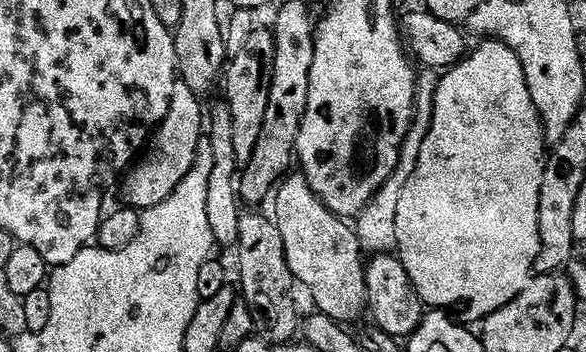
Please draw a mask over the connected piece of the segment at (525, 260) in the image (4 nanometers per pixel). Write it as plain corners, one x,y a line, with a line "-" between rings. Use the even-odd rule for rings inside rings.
484,40
481,43
476,51
473,49
456,66
451,66
440,74
440,83
434,96
432,123
426,140
422,144
422,152
418,152
418,164
414,168
414,176
408,178
406,188
402,192
402,200
398,200
398,228
396,229
396,250
400,263
406,268
425,307
452,308
448,306
456,306
459,302
465,302
469,312
477,320
483,320
498,308
510,304
510,300
518,297
522,288
526,288
528,279
533,277
536,270
536,257
540,251
538,204
546,161
544,123
540,121
540,113
530,96
522,60
518,60
516,53
505,42

